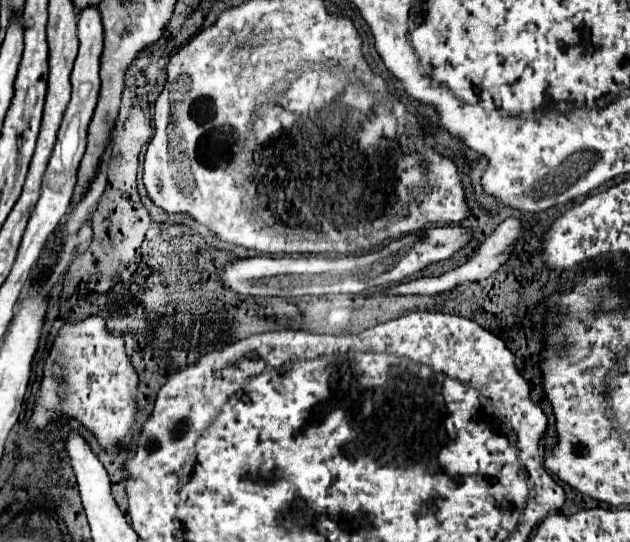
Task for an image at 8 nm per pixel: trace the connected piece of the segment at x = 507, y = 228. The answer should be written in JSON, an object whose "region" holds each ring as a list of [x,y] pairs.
{"region":[[[506,218],[496,230],[492,236],[488,236],[484,240],[484,244],[474,252],[472,260],[468,260],[466,264],[462,264],[460,268],[452,270],[452,272],[446,272],[444,276],[440,278],[418,278],[418,280],[412,280],[412,282],[404,282],[404,284],[398,284],[398,286],[390,286],[386,292],[390,294],[436,294],[436,292],[444,292],[444,290],[450,290],[454,288],[456,284],[462,284],[462,282],[476,282],[476,280],[484,280],[488,278],[492,272],[496,272],[502,262],[508,260],[508,252],[512,250],[512,246],[516,244],[516,240],[522,236],[522,224],[518,218]]]}

